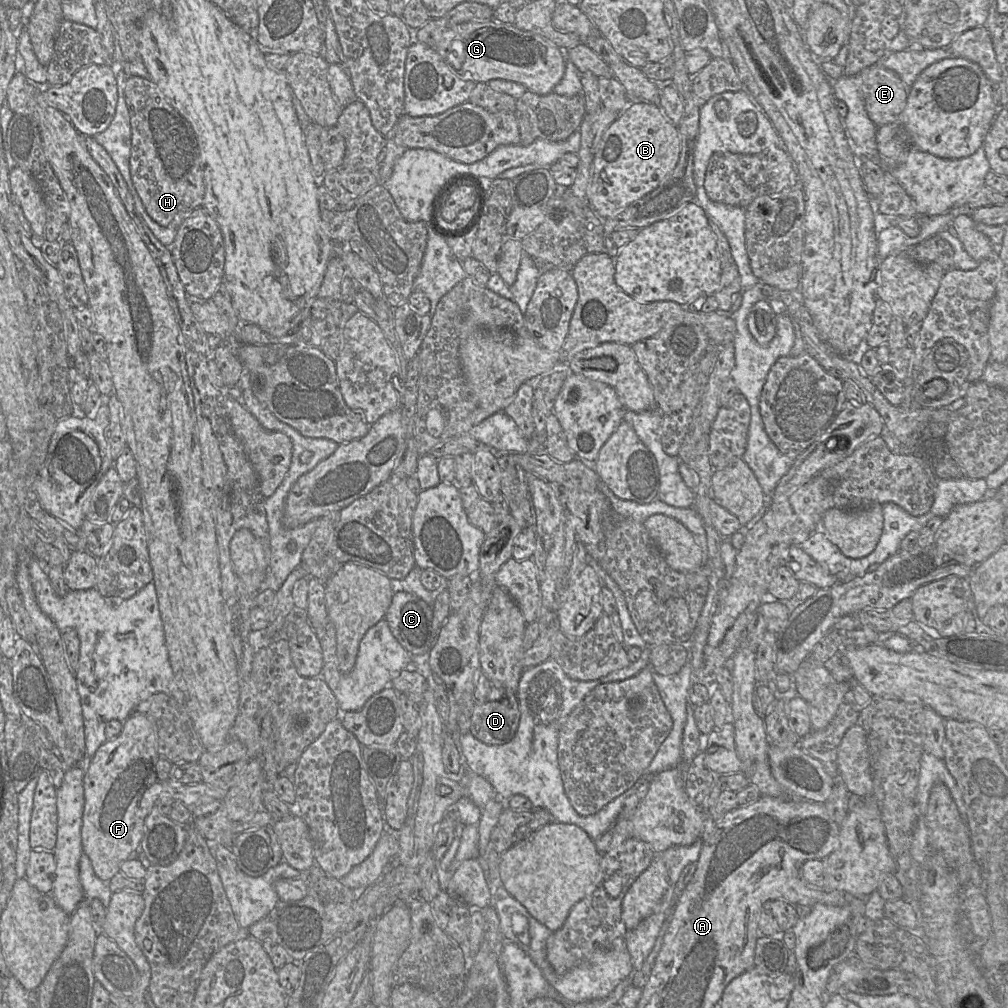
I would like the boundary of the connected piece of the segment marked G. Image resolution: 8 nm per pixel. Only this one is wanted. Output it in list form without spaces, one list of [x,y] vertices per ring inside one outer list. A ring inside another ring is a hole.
[[[485,20],[485,21],[468,21],[461,24],[456,24],[447,28],[439,28],[433,32],[434,39],[434,50],[441,56],[445,65],[450,69],[453,75],[457,75],[463,81],[474,81],[476,83],[483,82],[488,83],[490,80],[502,79],[515,83],[522,84],[526,87],[528,91],[536,93],[538,95],[546,95],[553,92],[554,87],[561,81],[565,73],[566,65],[566,53],[564,50],[558,48],[551,42],[542,38],[541,36],[534,34],[532,32],[527,32],[518,29],[513,24],[508,24],[495,20]]]

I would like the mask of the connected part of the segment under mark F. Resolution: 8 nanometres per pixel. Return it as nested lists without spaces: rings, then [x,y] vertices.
[[[133,712],[123,722],[120,734],[103,743],[86,763],[83,779],[82,849],[89,857],[96,876],[104,882],[109,882],[120,871],[121,864],[139,848],[144,820],[161,794],[169,794],[189,808],[202,801],[222,801],[227,794],[226,790],[204,782],[183,784],[159,779],[156,773],[159,756],[154,719]]]

